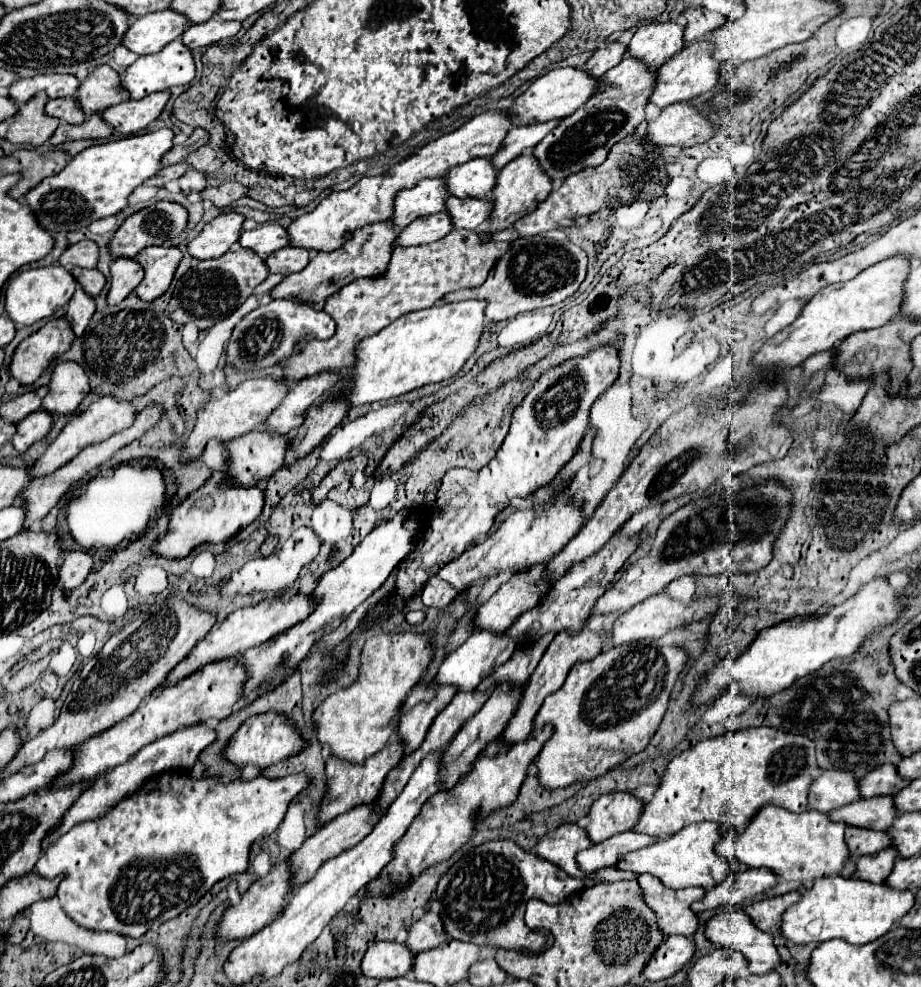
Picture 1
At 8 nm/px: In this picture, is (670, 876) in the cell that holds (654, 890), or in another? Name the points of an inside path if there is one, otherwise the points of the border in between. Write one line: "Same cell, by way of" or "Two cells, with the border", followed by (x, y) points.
Two cells, with the border (638, 875), (649, 873), (661, 880), (667, 888), (673, 890), (690, 887), (701, 887), (706, 888), (706, 890)

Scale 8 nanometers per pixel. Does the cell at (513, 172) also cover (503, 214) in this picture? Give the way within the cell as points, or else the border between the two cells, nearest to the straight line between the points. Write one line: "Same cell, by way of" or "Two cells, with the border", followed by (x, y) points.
Same cell, by way of (504, 191)

